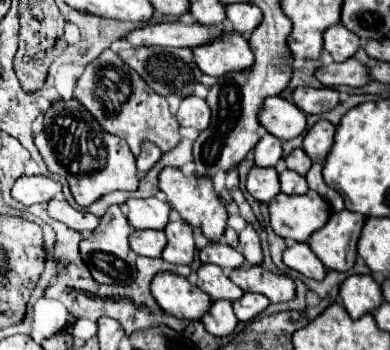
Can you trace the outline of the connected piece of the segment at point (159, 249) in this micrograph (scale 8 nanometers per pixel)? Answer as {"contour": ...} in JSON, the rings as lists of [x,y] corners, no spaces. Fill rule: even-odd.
{"contour":[[[133,231],[129,237],[131,249],[141,257],[161,257],[167,237],[163,231]]]}

